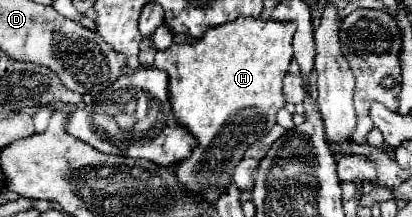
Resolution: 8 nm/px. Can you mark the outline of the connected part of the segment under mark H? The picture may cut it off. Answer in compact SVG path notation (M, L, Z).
M241 17L221 27L211 27L201 39L189 43L173 43L169 49L155 53L155 67L169 73L169 93L175 117L195 135L199 145L195 147L191 159L175 165L175 175L191 191L199 191L207 201L217 201L225 191L235 167L243 159L247 145L267 135L277 123L277 111L285 105L283 79L287 75L289 63L293 59L293 35L295 23L275 21L275 19L249 19Z

